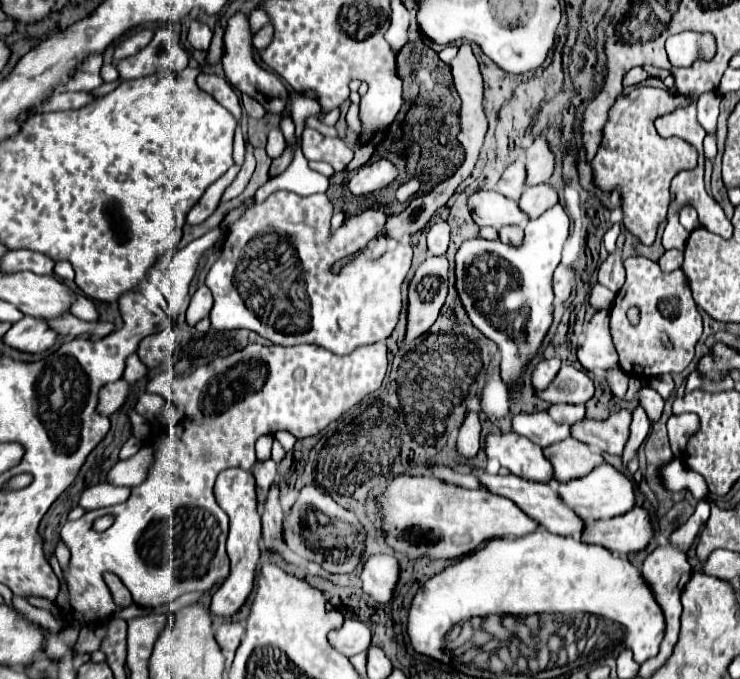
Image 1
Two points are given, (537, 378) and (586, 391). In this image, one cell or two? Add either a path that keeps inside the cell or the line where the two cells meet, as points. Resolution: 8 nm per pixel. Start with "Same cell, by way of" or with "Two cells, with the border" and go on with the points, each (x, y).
Two cells, with the border (535, 390), (544, 390), (546, 387), (549, 387), (550, 383), (553, 382), (554, 377), (556, 377), (558, 371), (561, 369), (561, 364), (563, 362)

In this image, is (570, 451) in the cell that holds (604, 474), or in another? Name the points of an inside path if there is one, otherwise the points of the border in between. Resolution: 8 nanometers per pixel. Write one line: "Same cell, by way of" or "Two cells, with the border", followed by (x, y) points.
Two cells, with the border (556, 484), (567, 483), (572, 479), (588, 475), (590, 471), (594, 470), (594, 467), (605, 463)

